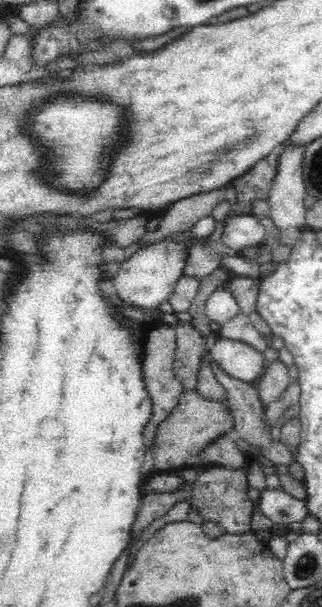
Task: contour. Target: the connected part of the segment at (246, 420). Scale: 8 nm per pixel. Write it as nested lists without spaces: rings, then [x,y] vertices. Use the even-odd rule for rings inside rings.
[[[214,368],[214,376],[227,394],[229,413],[233,416],[233,432],[235,436],[251,444],[251,446],[256,448],[257,454],[263,454],[270,462],[273,462],[274,465],[292,464],[294,457],[292,453],[288,451],[286,445],[280,440],[272,441],[272,437],[270,437],[270,430],[274,426],[269,424],[268,420],[265,420],[268,412],[265,412],[266,406],[261,404],[258,389],[251,385],[250,382],[242,382],[241,380],[228,376],[221,368]]]

